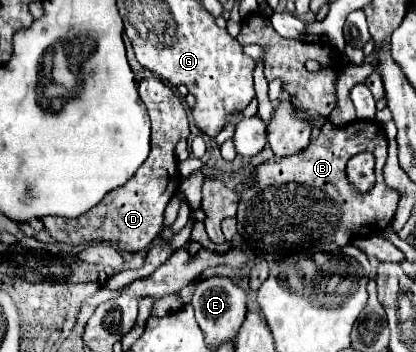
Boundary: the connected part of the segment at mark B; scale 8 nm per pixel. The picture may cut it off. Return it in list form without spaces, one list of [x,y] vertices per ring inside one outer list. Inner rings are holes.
[[[353,121],[347,127],[335,127],[333,123],[325,123],[321,127],[321,133],[317,139],[313,139],[301,153],[295,153],[291,157],[283,157],[277,161],[267,161],[259,165],[253,173],[257,175],[257,185],[245,187],[239,185],[235,191],[241,195],[239,209],[237,209],[237,231],[243,237],[243,241],[255,251],[257,257],[267,261],[277,261],[285,255],[307,251],[315,243],[337,243],[347,245],[349,239],[367,237],[367,235],[379,235],[385,231],[395,215],[399,193],[385,185],[383,181],[383,167],[387,159],[387,133],[381,123],[377,121]],[[363,151],[371,151],[377,159],[375,175],[381,171],[381,179],[377,179],[375,187],[369,193],[357,193],[355,187],[349,183],[345,167],[347,161]]]

